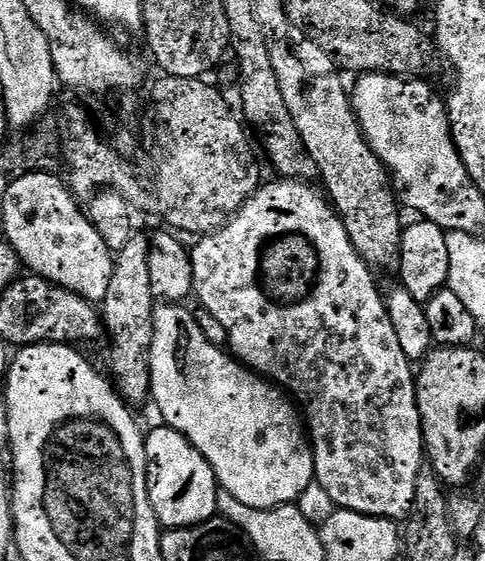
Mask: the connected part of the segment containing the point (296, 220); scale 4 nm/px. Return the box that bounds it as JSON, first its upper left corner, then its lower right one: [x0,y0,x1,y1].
[190,179,425,521]

